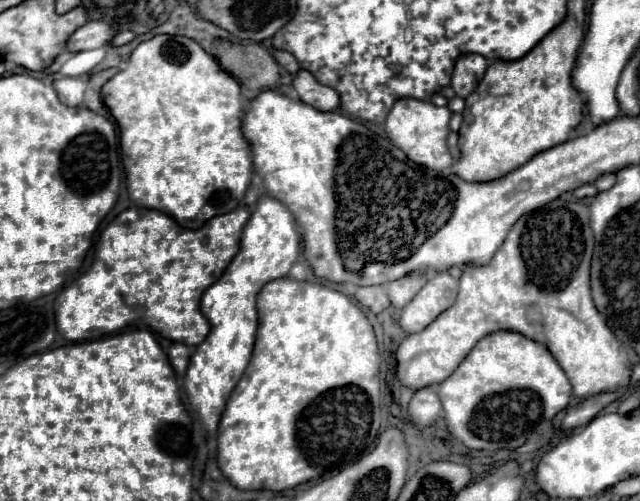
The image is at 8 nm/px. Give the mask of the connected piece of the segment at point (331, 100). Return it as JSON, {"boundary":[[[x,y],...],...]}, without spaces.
{"boundary":[[[301,69],[293,77],[293,87],[299,93],[299,99],[311,105],[317,111],[333,111],[339,107],[339,95],[335,89],[321,85],[309,71]]]}

